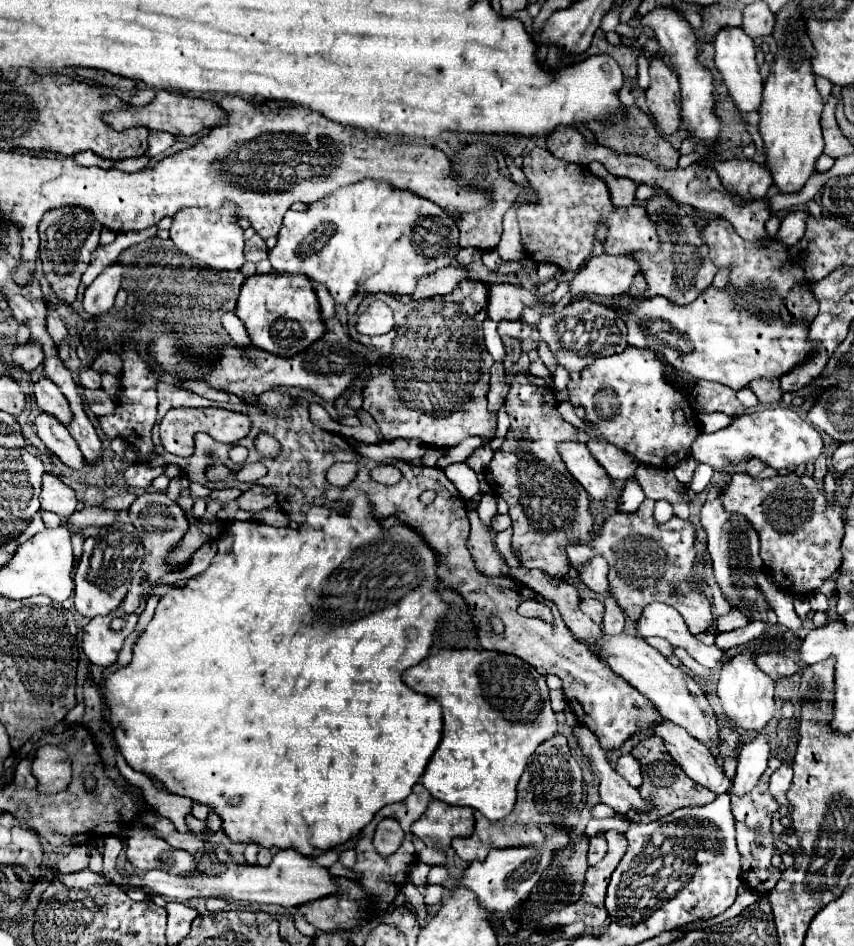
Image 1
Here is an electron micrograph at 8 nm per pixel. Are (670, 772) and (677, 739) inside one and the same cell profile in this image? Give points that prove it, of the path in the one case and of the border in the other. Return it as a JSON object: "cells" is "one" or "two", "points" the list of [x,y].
{"cells":"two","points":[[653,736],[658,736],[663,741],[668,753],[672,755],[677,764],[680,764],[680,767],[688,774],[688,777],[691,777],[696,783]]}

